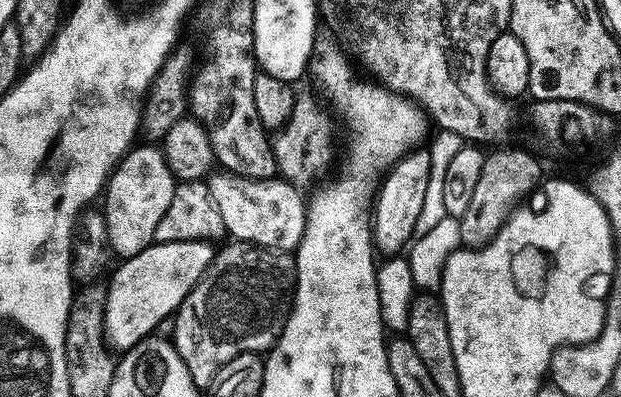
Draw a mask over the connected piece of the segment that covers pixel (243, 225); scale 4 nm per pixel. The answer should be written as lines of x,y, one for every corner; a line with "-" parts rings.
226,173
209,176
212,198
224,217
226,235
239,243
252,243
279,253
290,253
297,248
306,228
307,200
293,183
281,178
247,179
244,175

